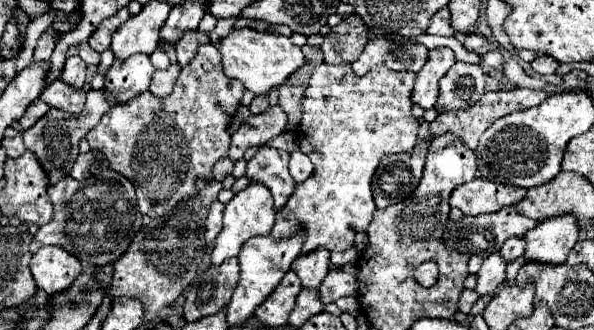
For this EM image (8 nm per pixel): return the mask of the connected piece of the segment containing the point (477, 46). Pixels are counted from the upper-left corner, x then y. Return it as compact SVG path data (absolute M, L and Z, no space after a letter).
M468 35L464 39L464 49L470 53L476 53L476 55L484 55L486 51L494 51L496 45L492 41L488 43L488 39L482 35Z

